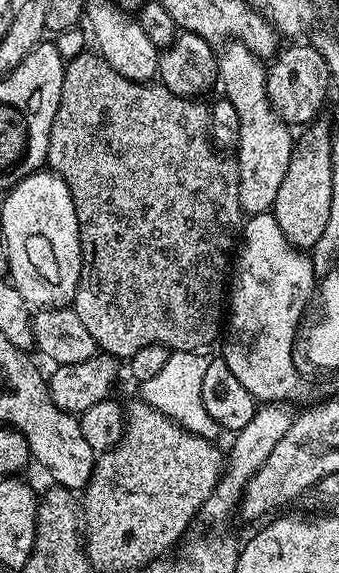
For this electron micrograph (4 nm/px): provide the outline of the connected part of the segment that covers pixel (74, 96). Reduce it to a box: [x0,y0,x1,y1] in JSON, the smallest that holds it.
[47,51,243,359]

